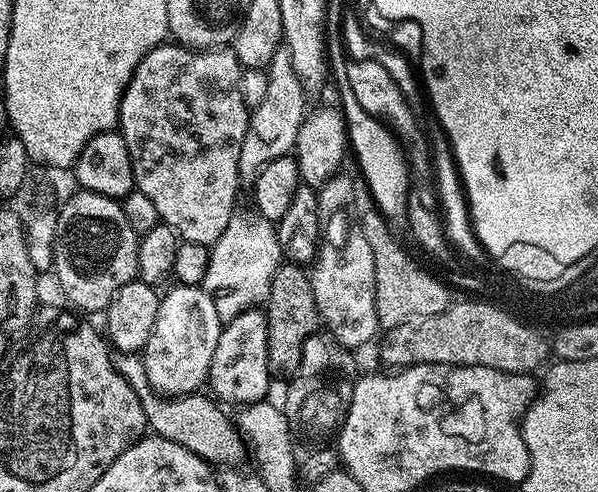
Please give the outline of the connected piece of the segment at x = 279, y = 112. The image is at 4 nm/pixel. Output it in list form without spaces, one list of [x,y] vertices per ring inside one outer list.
[[[279,50],[268,65],[270,77],[266,80],[266,93],[258,105],[253,105],[250,113],[250,125],[244,134],[244,146],[240,146],[240,166],[238,175],[243,181],[252,182],[268,166],[268,162],[276,162],[276,158],[291,155],[294,143],[300,134],[300,126],[308,115],[306,108],[306,92],[301,78],[292,70],[290,55]]]

